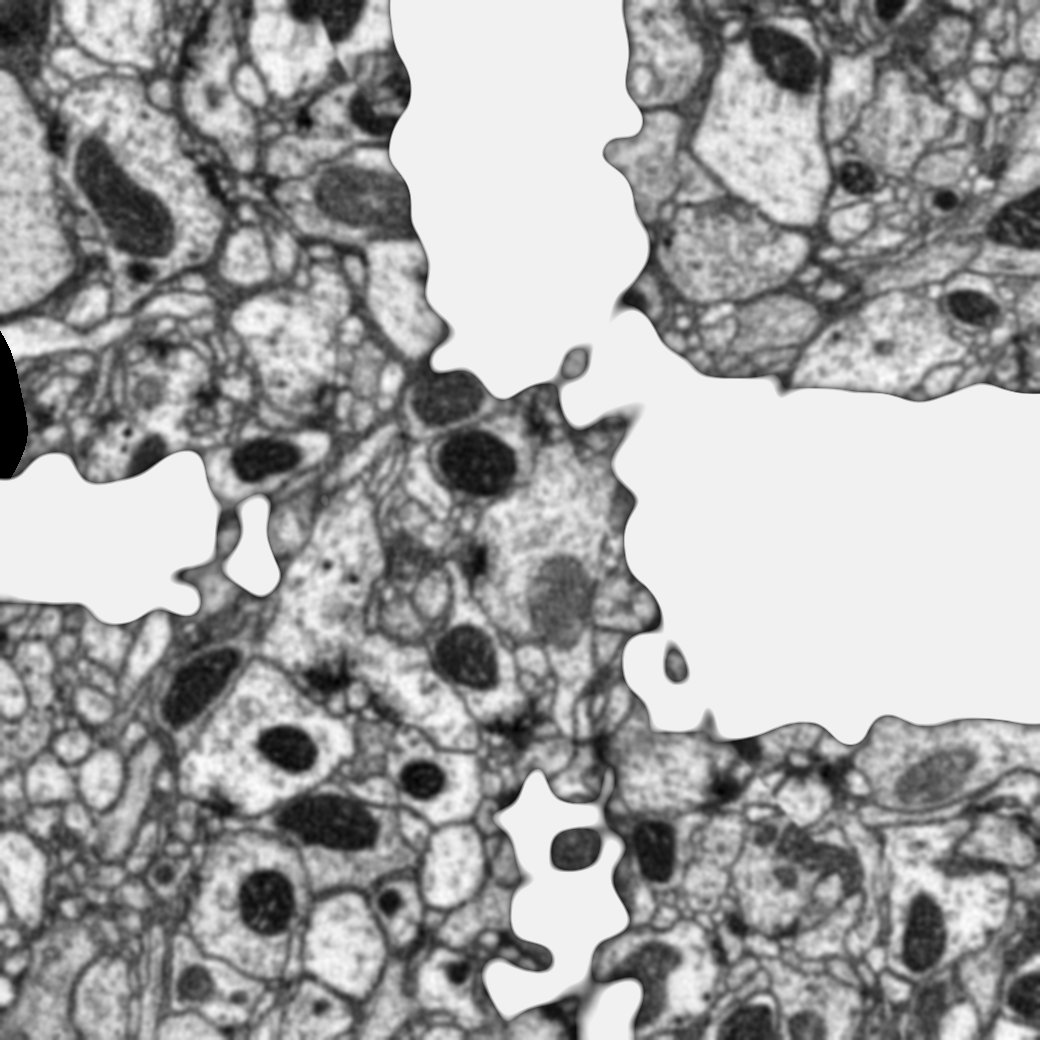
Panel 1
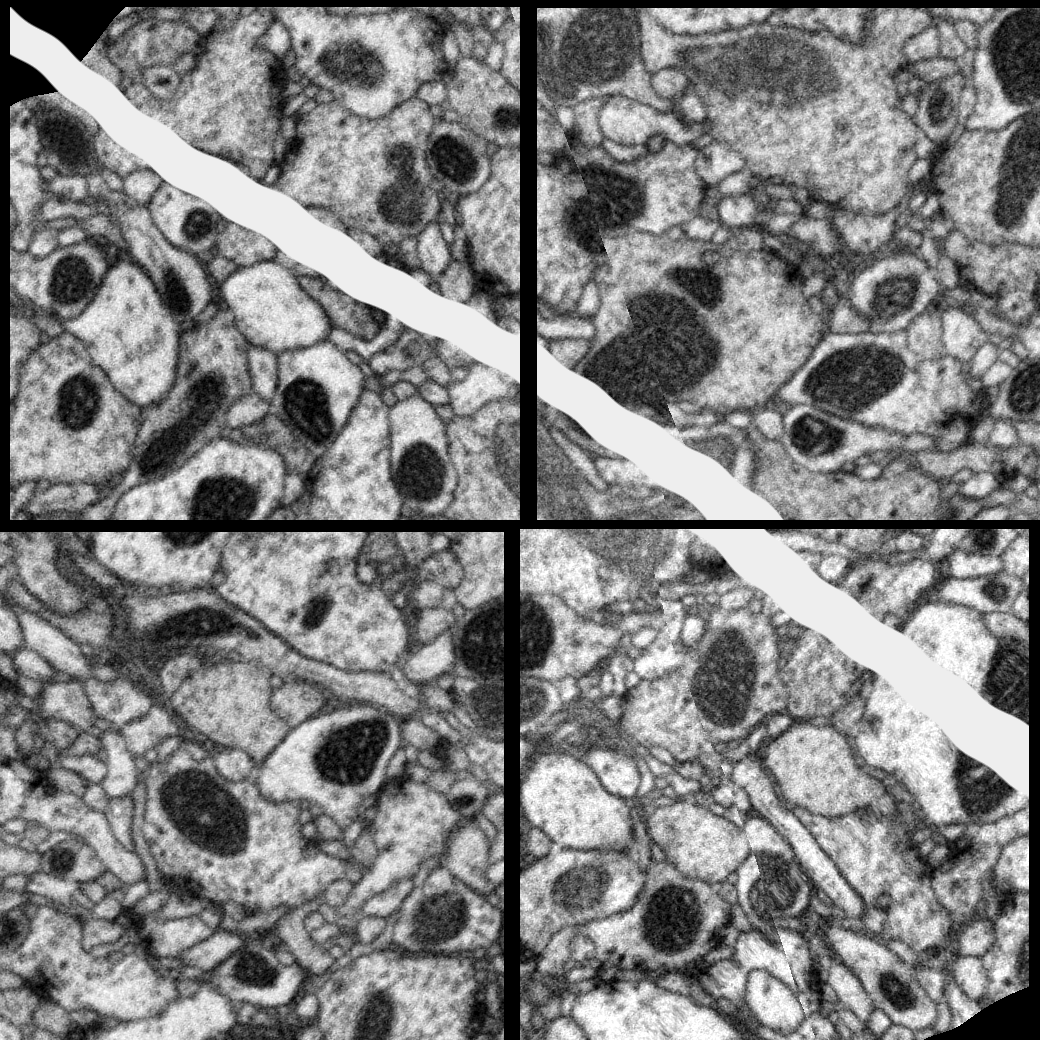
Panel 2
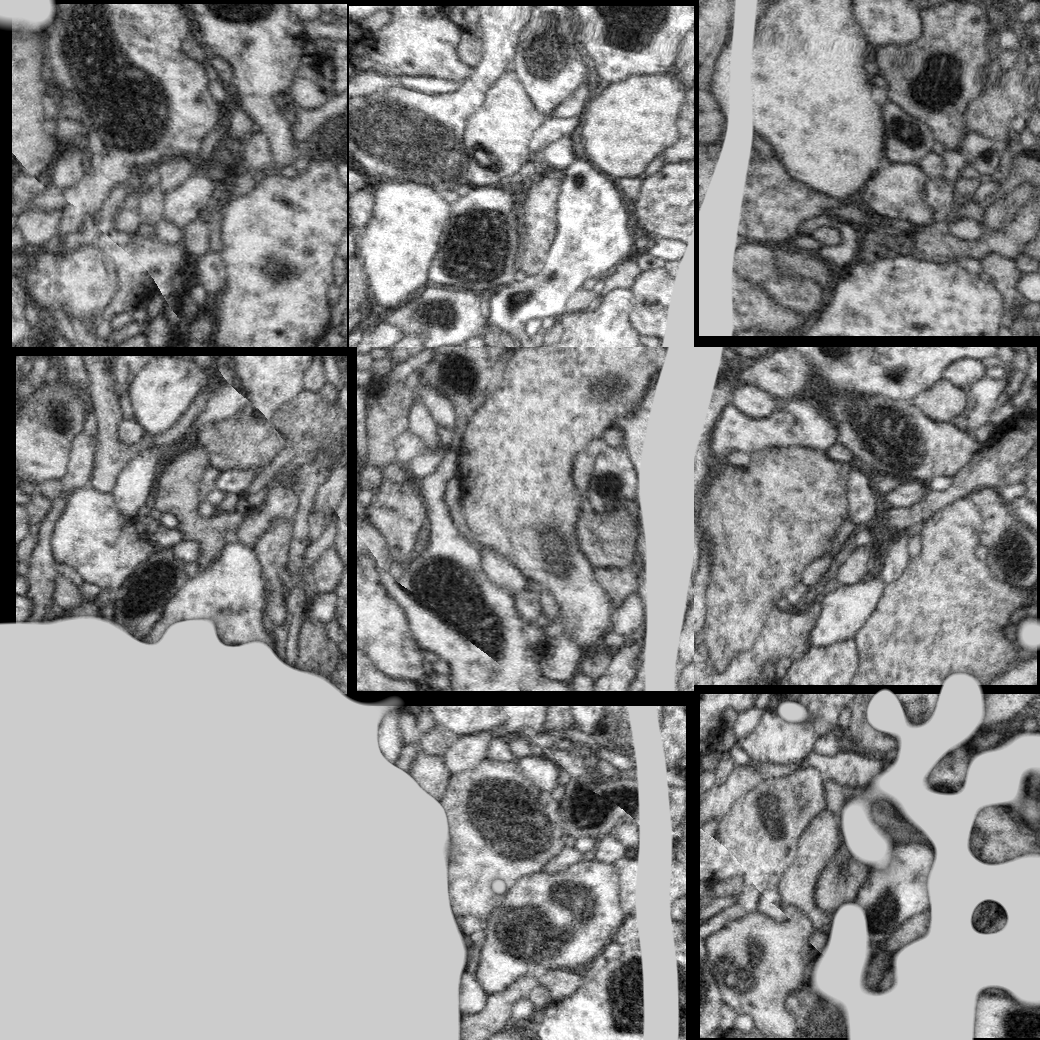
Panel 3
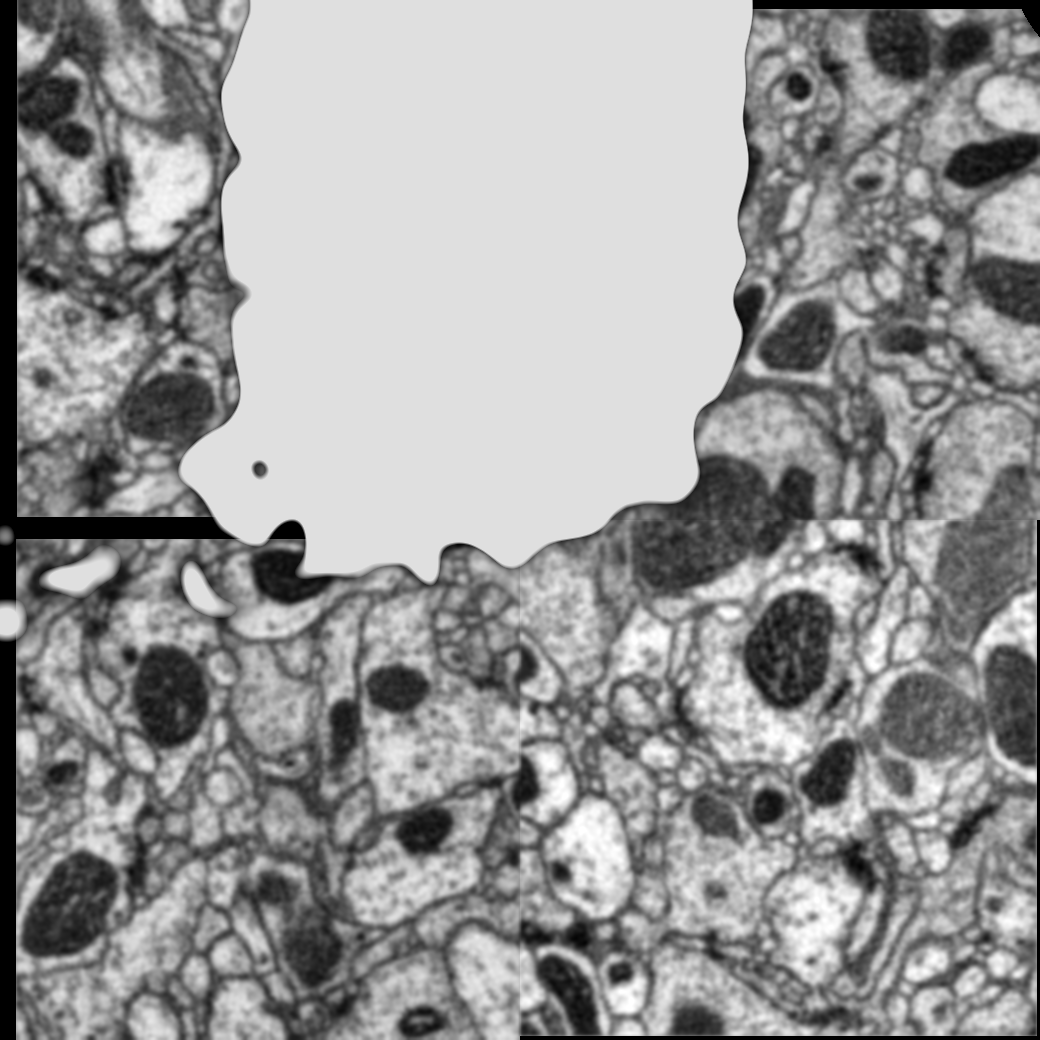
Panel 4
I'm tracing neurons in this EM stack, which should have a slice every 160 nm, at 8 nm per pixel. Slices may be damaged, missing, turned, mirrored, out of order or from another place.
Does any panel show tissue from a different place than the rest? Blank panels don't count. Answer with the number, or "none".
none

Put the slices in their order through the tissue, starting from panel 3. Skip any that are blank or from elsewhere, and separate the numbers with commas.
3, 1, 2, 4

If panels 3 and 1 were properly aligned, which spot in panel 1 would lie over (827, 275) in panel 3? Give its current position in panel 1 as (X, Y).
(802, 321)

